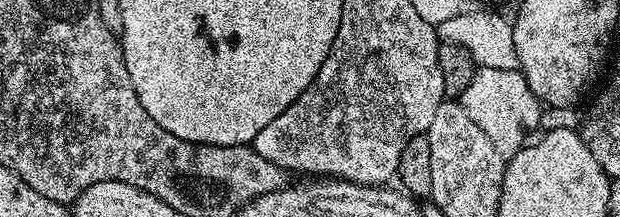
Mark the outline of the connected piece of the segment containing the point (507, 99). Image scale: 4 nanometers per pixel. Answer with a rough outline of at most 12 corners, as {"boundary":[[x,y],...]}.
{"boundary":[[478,68],[459,101],[504,159],[540,126],[519,69]]}

